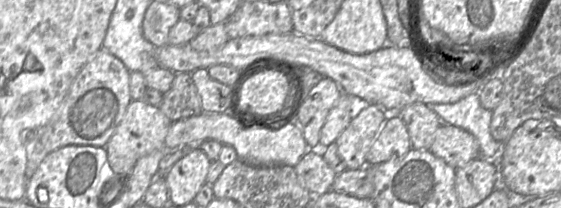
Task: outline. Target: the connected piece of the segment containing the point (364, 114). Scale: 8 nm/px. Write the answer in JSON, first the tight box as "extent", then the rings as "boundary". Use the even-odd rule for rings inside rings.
{"extent":[335,104,385,169],"boundary":[[[368,104],[340,133],[335,142],[347,169],[359,169],[367,164],[366,155],[385,120],[377,105]]]}

